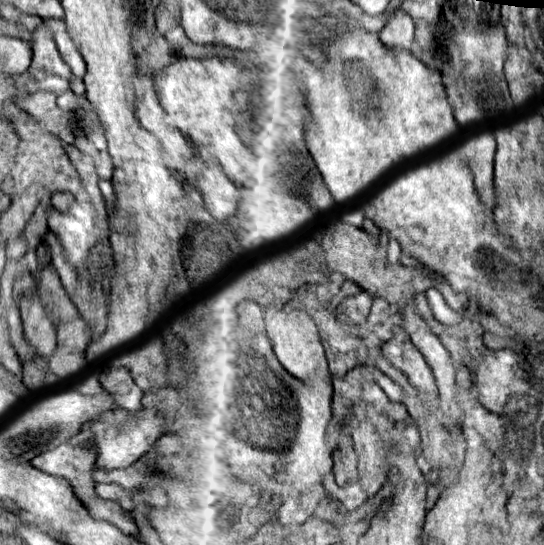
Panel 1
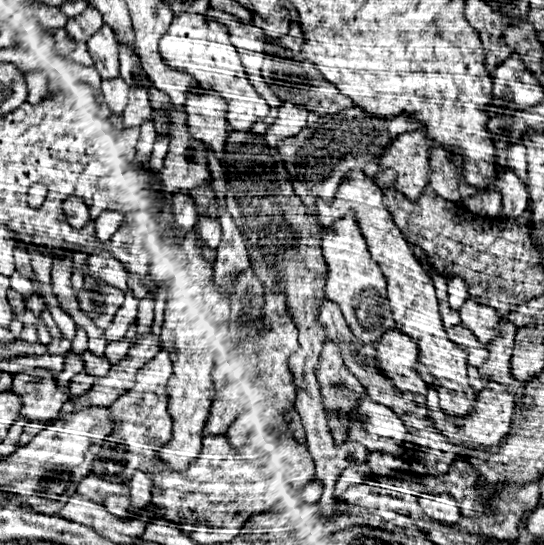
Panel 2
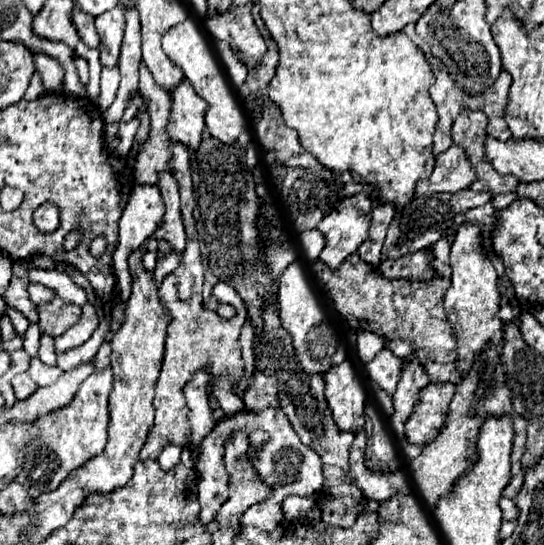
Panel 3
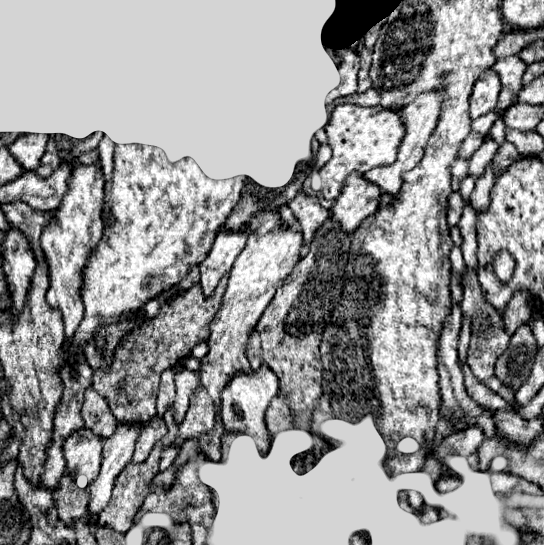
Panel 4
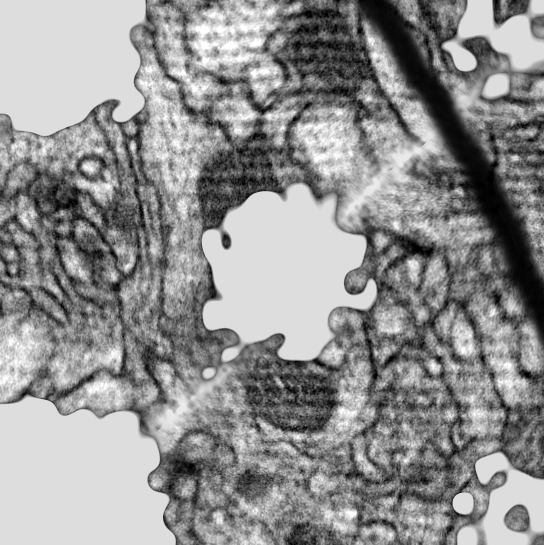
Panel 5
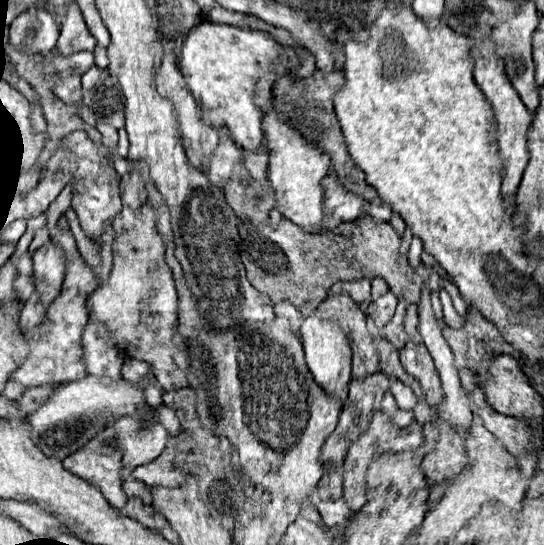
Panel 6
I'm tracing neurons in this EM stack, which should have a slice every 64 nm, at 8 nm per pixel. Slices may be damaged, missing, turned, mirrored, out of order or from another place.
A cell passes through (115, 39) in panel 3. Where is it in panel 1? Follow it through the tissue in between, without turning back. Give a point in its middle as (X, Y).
(67, 52)

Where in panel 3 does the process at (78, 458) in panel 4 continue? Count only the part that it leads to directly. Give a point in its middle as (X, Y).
(424, 426)

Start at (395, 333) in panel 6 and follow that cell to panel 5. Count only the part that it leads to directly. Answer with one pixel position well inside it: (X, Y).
(433, 285)

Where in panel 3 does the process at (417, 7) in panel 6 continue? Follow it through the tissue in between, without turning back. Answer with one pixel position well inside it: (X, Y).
(404, 9)

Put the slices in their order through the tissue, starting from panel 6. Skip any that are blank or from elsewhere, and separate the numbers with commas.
6, 1, 5, 4, 2, 3

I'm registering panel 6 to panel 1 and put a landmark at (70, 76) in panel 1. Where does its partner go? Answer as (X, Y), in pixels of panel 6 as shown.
(95, 50)

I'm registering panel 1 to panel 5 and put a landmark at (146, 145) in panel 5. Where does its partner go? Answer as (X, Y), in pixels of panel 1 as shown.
(121, 191)

